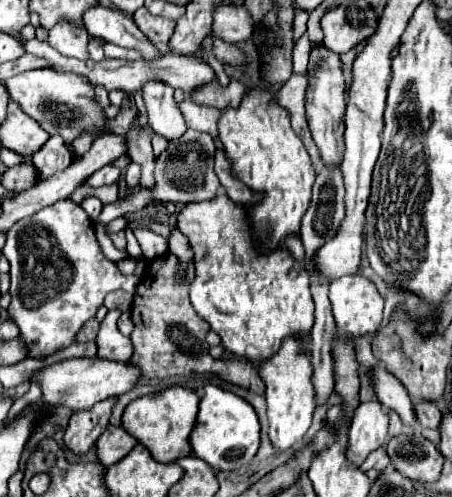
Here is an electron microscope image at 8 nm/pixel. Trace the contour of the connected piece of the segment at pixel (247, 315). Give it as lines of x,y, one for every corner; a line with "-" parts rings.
228,195
212,201
188,203
176,217
176,227
188,237
188,243
194,251
194,281
190,283
190,301
196,307
196,313
204,317
212,331
216,331
224,347
240,357
246,357
250,363
260,363
272,357
284,337
288,335
308,335
314,319
314,301
310,297
310,275
284,247
268,251
268,255
258,253
258,241
254,239
248,209
236,205

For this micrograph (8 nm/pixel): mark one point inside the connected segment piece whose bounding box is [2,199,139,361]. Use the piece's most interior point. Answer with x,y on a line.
60,276

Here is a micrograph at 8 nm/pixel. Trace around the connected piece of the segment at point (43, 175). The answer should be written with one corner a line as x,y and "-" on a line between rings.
52,135
34,153
34,163
36,163
36,171
38,171
38,183
52,177
56,171
66,169
72,163
72,159
64,139
60,139
60,135

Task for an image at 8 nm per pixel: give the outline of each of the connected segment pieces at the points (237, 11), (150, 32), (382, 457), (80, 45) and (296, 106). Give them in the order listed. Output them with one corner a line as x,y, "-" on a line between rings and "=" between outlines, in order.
228,5
228,7
216,9
212,33
220,35
220,39
228,43
240,43
250,39
254,29
256,29
256,23
246,7
=
140,7
136,13
134,13
134,19
136,19
136,25
138,29
148,37
148,41
158,49
160,55
166,55
170,53
170,37
176,29
176,21
170,21
170,19
164,19
164,17
154,17
150,15
148,11
144,11
144,7
=
380,447
380,449
372,451
372,453
366,457
366,461
360,465
360,469
362,469
364,473
366,473
368,469
378,469
378,471
382,471
388,463
390,463
390,459
388,459
384,447
=
60,21
56,23
54,29
50,29
48,41
52,43
52,47
56,47
62,55
66,57
76,57
76,59
90,59
88,57
88,41
90,41
90,33
84,27
74,27
68,21
=
292,75
284,87
278,91
278,101
284,105
292,115
292,127
300,135
302,143
311,158
313,167
320,164
318,149
312,139
308,121
304,115
304,91
308,87
308,75

